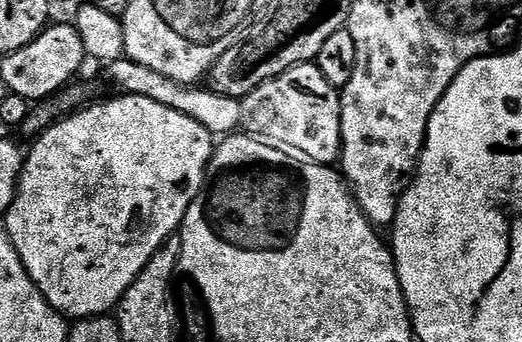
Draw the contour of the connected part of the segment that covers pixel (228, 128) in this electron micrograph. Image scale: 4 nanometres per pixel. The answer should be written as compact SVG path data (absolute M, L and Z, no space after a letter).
M126 57L108 62L107 69L109 69L110 83L118 85L121 88L118 90L153 99L157 103L171 107L172 110L181 111L183 114L191 116L191 119L202 123L203 127L207 127L209 133L215 137L230 136L241 126L242 107L238 98L221 96L213 90L203 87L181 85L175 80L167 79L165 75L161 75L157 71L151 71L149 67L135 64Z

